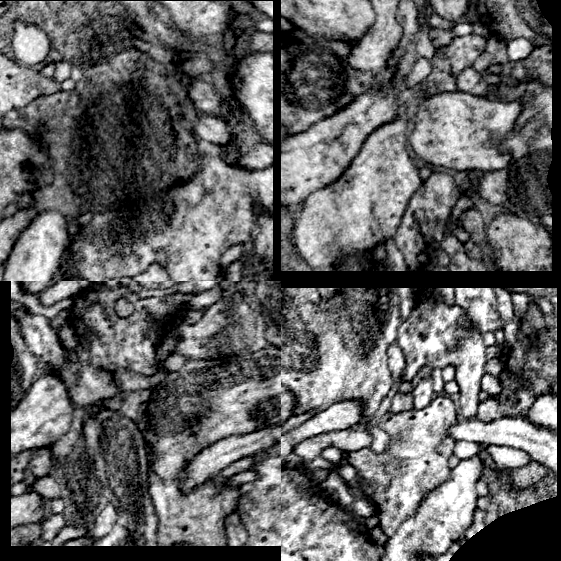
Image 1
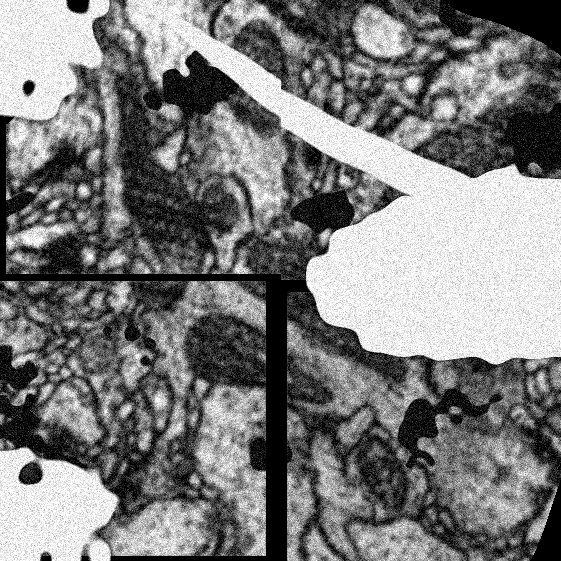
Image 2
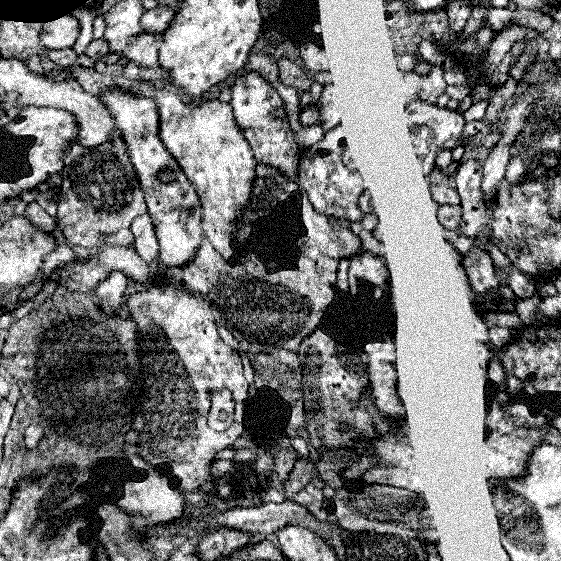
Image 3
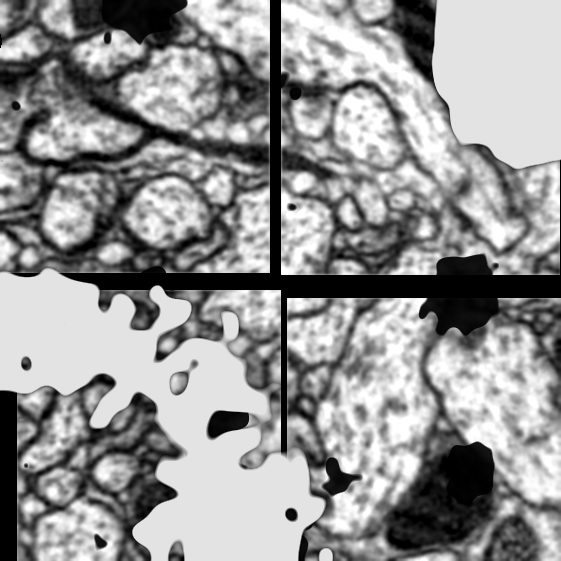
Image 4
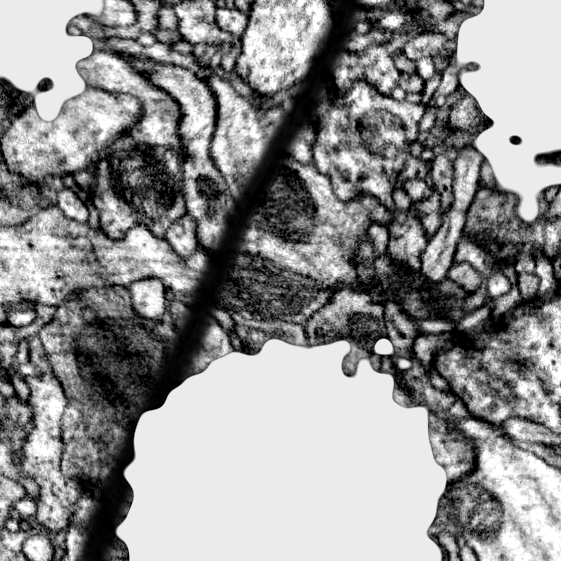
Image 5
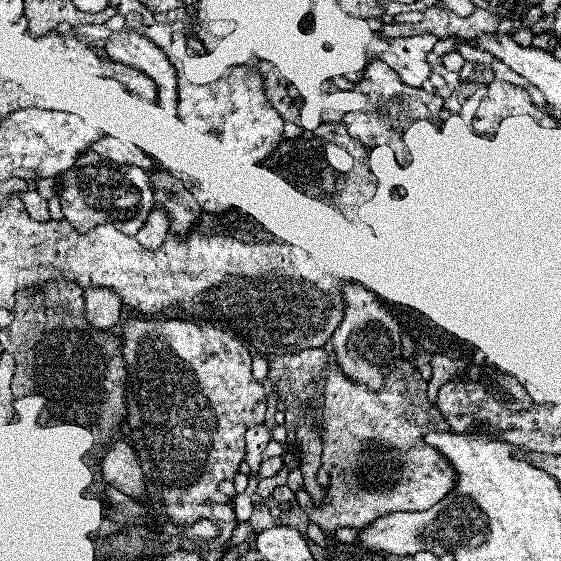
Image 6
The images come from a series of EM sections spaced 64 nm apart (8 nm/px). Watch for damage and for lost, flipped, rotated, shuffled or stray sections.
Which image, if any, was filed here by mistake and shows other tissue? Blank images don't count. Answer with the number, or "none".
4

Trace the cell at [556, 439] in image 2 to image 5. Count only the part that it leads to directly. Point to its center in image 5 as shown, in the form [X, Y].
[17, 318]

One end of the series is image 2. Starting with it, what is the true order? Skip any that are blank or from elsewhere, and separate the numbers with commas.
2, 6, 5, 3, 1

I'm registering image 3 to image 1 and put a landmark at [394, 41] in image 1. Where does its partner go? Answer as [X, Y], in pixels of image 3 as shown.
[81, 95]

